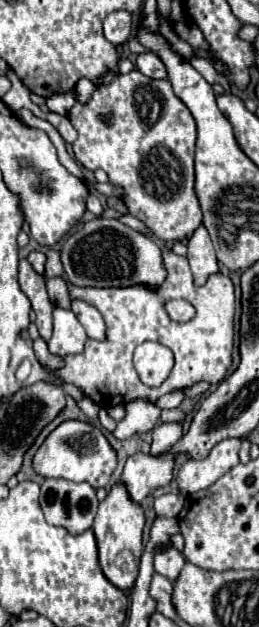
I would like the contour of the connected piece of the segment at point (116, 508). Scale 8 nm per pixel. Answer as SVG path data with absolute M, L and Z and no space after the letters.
M122 481L112 485L108 497L100 503L98 515L94 519L94 535L98 541L98 559L100 567L110 583L114 583L118 589L132 589L136 575L138 575L138 565L142 557L142 531L146 525L144 509L140 503L132 501L128 495L126 487Z

